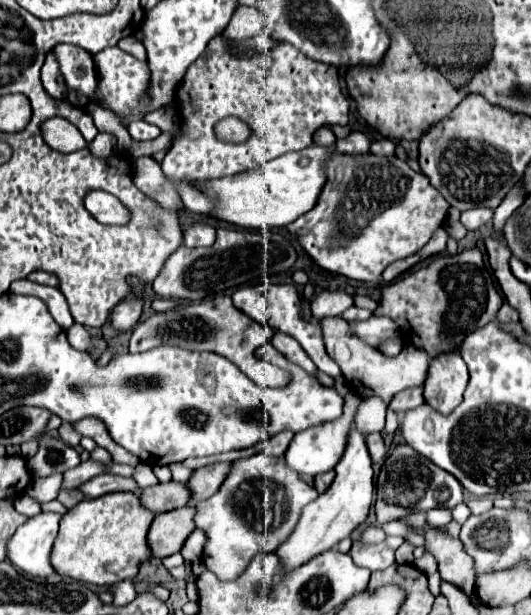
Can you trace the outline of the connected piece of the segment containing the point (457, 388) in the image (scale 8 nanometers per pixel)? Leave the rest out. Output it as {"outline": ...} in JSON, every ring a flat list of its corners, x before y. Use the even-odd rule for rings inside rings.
{"outline":[[458,351,440,353,430,361,424,381,424,399,440,413,450,413,462,401,468,383,468,369]]}

